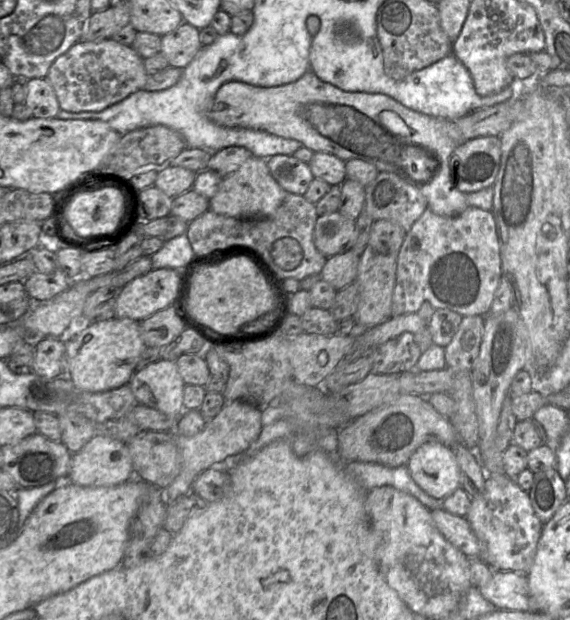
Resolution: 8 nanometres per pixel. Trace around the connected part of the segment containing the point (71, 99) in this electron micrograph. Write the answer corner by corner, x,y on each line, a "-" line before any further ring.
109,38
78,41
53,62
46,79
56,93
60,109
78,113
102,111
144,89
148,74
144,59
131,46

